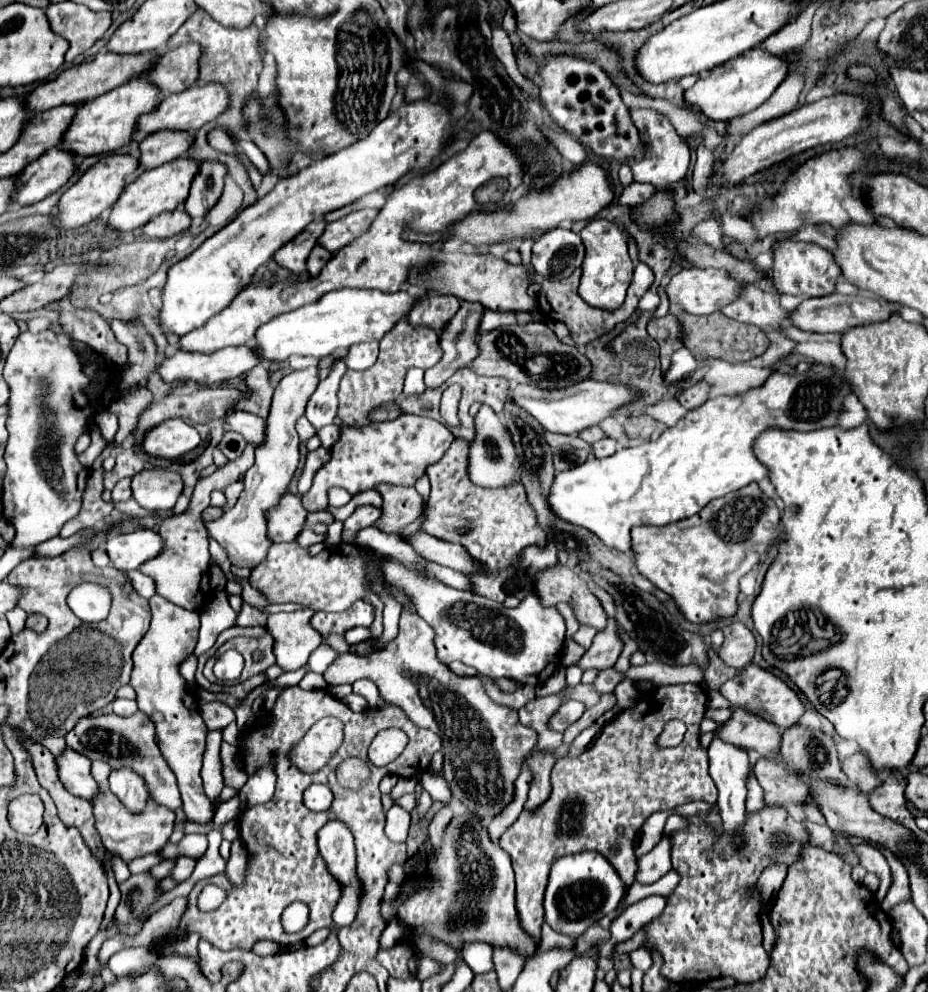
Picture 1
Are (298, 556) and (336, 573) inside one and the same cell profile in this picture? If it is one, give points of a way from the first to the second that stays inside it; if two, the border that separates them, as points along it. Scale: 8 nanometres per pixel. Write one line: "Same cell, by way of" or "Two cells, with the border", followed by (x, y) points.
Same cell, by way of (317, 565)

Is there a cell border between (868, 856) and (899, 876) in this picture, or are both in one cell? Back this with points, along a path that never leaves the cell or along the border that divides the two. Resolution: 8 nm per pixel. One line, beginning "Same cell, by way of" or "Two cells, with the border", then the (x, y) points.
Two cells, with the border (878, 848), (888, 860), (891, 869), (891, 886), (884, 900), (881, 901)

